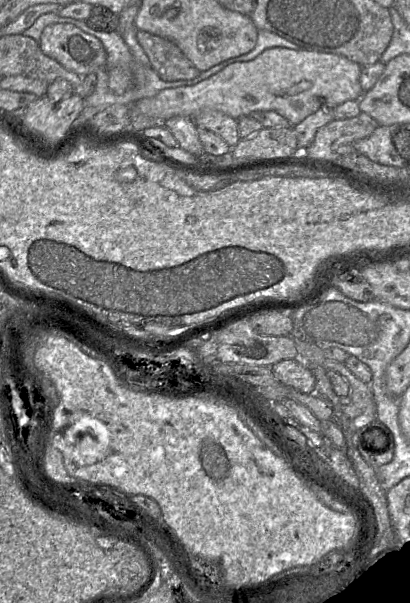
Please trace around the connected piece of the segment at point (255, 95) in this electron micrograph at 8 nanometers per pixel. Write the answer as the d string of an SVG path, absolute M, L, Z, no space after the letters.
M274 47L264 50L250 61L231 63L197 84L164 89L155 96L139 99L134 107L157 123L164 123L174 116L193 117L203 109L214 109L235 119L255 111L275 111L295 126L322 106L335 108L345 101L359 100L364 94L360 84L361 69L358 63L338 54Z

